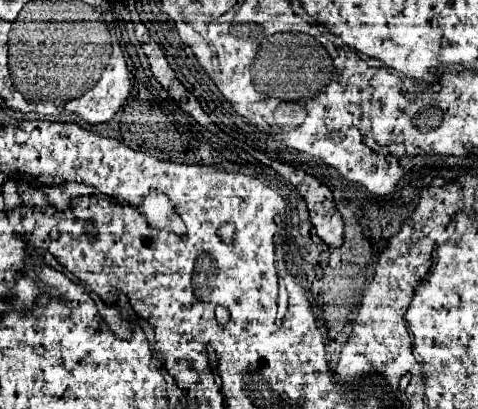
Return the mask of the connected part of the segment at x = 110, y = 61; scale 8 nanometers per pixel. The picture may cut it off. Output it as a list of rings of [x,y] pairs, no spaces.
[[[110,42],[110,54],[106,54],[106,70],[102,70],[102,78],[98,78],[86,94],[70,98],[70,102],[66,102],[66,112],[76,112],[90,124],[108,122],[126,102],[130,88],[132,84],[124,52],[118,42]]]

